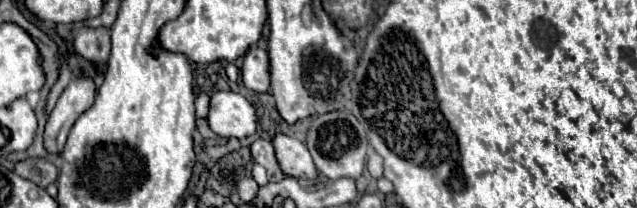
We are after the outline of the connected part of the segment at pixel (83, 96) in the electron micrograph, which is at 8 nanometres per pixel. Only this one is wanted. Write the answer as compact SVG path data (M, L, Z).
M74 77L70 85L60 95L54 111L48 117L46 131L44 131L44 145L52 153L60 153L64 149L66 137L74 125L74 121L90 109L94 103L96 85L90 77Z

